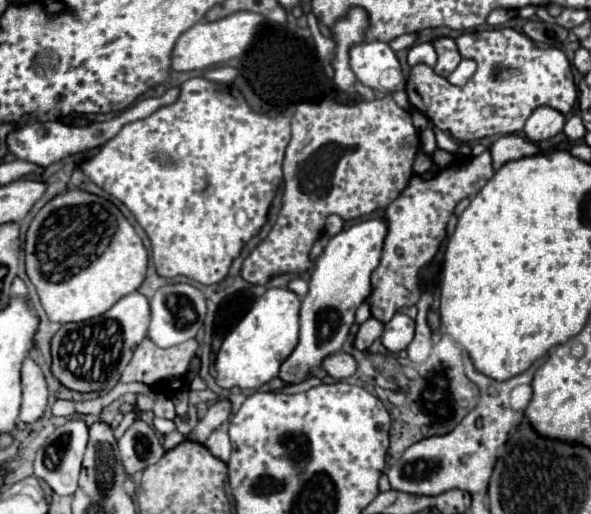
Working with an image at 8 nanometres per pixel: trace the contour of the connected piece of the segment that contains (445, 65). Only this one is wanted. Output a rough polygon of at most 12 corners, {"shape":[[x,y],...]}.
{"shape":[[444,37],[434,43],[434,71],[448,77],[462,59],[456,43]]}

